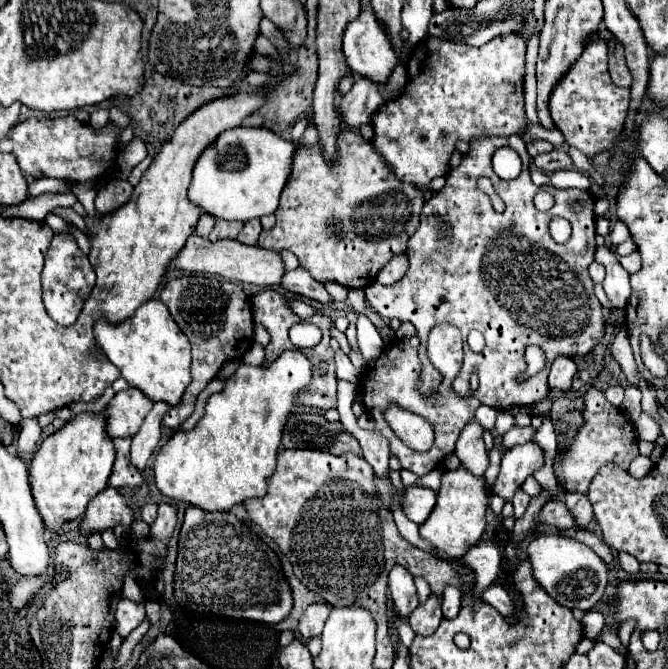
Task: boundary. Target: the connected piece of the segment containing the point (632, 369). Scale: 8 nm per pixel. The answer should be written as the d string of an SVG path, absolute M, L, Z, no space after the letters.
M620 328L620 332L616 334L612 348L610 348L612 358L620 364L626 380L630 386L638 386L638 368L632 356L632 348L630 348L630 340L628 340L628 332L626 328Z

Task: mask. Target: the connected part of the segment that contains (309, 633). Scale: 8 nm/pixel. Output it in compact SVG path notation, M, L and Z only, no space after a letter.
M312 604L304 610L304 614L300 616L300 624L298 624L298 632L304 640L322 634L322 628L328 620L330 614L330 606L328 604Z

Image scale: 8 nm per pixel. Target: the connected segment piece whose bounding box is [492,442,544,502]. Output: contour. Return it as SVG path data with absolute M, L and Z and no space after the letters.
M526 442L526 444L520 444L520 446L514 446L510 450L504 452L502 456L502 466L500 466L500 474L492 486L492 494L498 494L502 496L506 502L512 500L514 492L524 484L524 480L528 476L532 476L538 468L544 466L544 450L536 444L536 442Z

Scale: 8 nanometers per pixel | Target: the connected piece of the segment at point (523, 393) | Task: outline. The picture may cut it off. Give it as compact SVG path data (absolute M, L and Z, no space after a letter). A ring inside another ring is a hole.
M482 136L474 138L470 142L468 154L462 156L462 164L454 168L448 178L446 186L436 192L432 200L424 204L422 216L420 216L420 228L416 234L408 240L408 272L402 276L396 284L392 286L382 286L378 282L370 284L364 292L368 296L368 304L372 310L376 310L382 318L392 320L408 320L416 326L418 338L420 338L420 360L422 360L422 374L420 374L420 392L426 396L432 394L438 384L442 382L442 374L432 366L427 354L428 334L430 330L440 324L440 322L450 322L460 328L462 338L466 340L470 330L480 330L486 338L486 346L480 354L472 352L468 344L464 344L464 362L454 378L454 392L460 396L476 396L482 404L498 408L498 410L508 410L514 406L532 406L544 398L548 398L550 388L548 388L548 372L556 356L584 356L590 354L592 348L602 340L604 336L604 314L598 298L594 296L594 284L592 278L588 276L588 266L594 260L594 250L596 250L596 230L594 230L594 194L590 190L576 190L576 188L554 188L554 186L542 186L544 190L552 192L556 196L556 216L564 216L572 224L572 236L564 244L556 244L548 232L548 222L554 218L554 210L550 212L540 212L534 208L534 194L540 190L532 180L530 180L530 156L526 152L526 144L522 142L520 136ZM508 146L518 152L522 158L522 174L516 180L502 180L494 174L492 170L492 156L498 148ZM488 176L492 180L494 190L498 196L506 202L506 210L502 214L496 214L488 194L480 192L478 188L478 178ZM570 200L582 200L584 210L574 214L570 210ZM440 226L448 226L448 240L440 238L438 230ZM536 344L542 348L546 356L546 366L542 372L532 376L526 382L516 382L516 376L526 370L526 360L524 360L524 350L526 346ZM478 370L478 390L470 390L470 374Z

